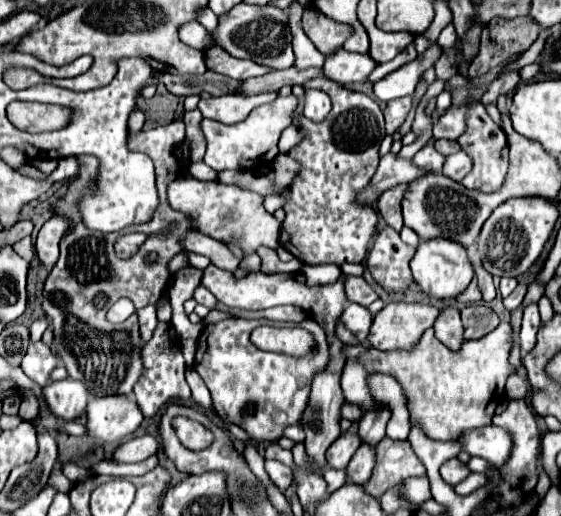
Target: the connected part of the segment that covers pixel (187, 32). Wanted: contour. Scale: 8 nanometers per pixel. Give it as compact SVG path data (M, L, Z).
M196 21L186 23L186 27L184 27L184 25L180 27L180 39L182 39L186 45L196 47L196 49L200 49L200 51L206 51L206 49L210 49L210 47L214 45L210 33L208 33L200 23L196 23Z

